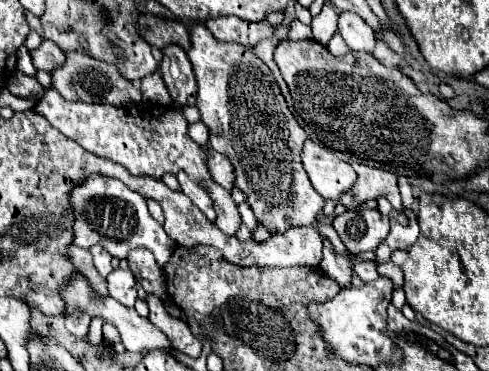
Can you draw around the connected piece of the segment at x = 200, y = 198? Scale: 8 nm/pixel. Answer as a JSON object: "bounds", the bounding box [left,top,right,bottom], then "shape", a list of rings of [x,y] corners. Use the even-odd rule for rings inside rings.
{"bounds":[176,171,216,221],"shape":[[[180,171],[176,177],[178,177],[180,185],[182,185],[182,193],[190,197],[190,201],[206,215],[208,221],[214,221],[214,219],[216,219],[216,213],[214,213],[214,205],[212,205],[212,199],[208,197],[208,193],[206,193],[202,187],[198,187],[196,183],[192,183],[192,181],[186,177],[184,171]]]}

